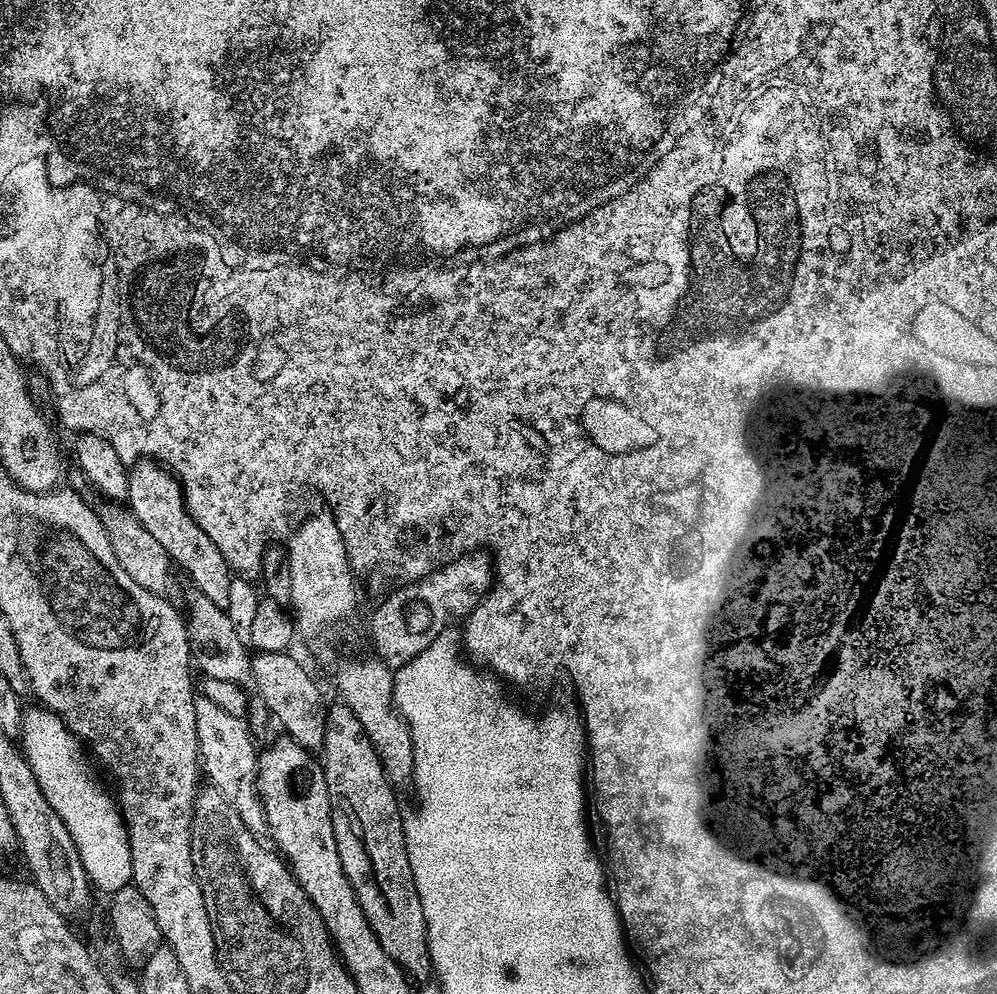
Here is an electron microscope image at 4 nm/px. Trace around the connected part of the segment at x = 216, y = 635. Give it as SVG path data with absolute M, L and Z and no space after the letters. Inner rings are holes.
M195 590L189 593L186 623L195 667L199 671L201 668L204 676L218 678L222 682L234 682L241 686L247 685L252 678L252 659L241 629L236 628L234 622L230 622L227 611L210 602L206 594Z

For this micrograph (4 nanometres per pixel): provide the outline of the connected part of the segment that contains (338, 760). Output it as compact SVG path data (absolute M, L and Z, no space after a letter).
M333 703L324 713L324 746L322 749L322 767L326 790L330 794L330 810L334 838L338 846L338 858L342 858L342 870L370 922L370 930L378 938L382 950L390 954L393 963L399 965L409 977L429 975L428 931L426 918L422 914L422 902L414 886L414 874L410 870L410 858L406 854L404 841L405 817L400 817L400 806L396 802L393 785L380 765L376 751L366 738L358 718L342 703Z

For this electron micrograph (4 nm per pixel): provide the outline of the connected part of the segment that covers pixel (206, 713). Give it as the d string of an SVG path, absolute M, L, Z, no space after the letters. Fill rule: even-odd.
M203 694L196 697L196 733L200 747L200 763L207 783L230 802L230 806L242 818L242 822L254 834L265 831L264 803L260 801L258 777L260 762L258 747L252 741L253 735L250 728L241 717L226 714L222 706L214 706Z

